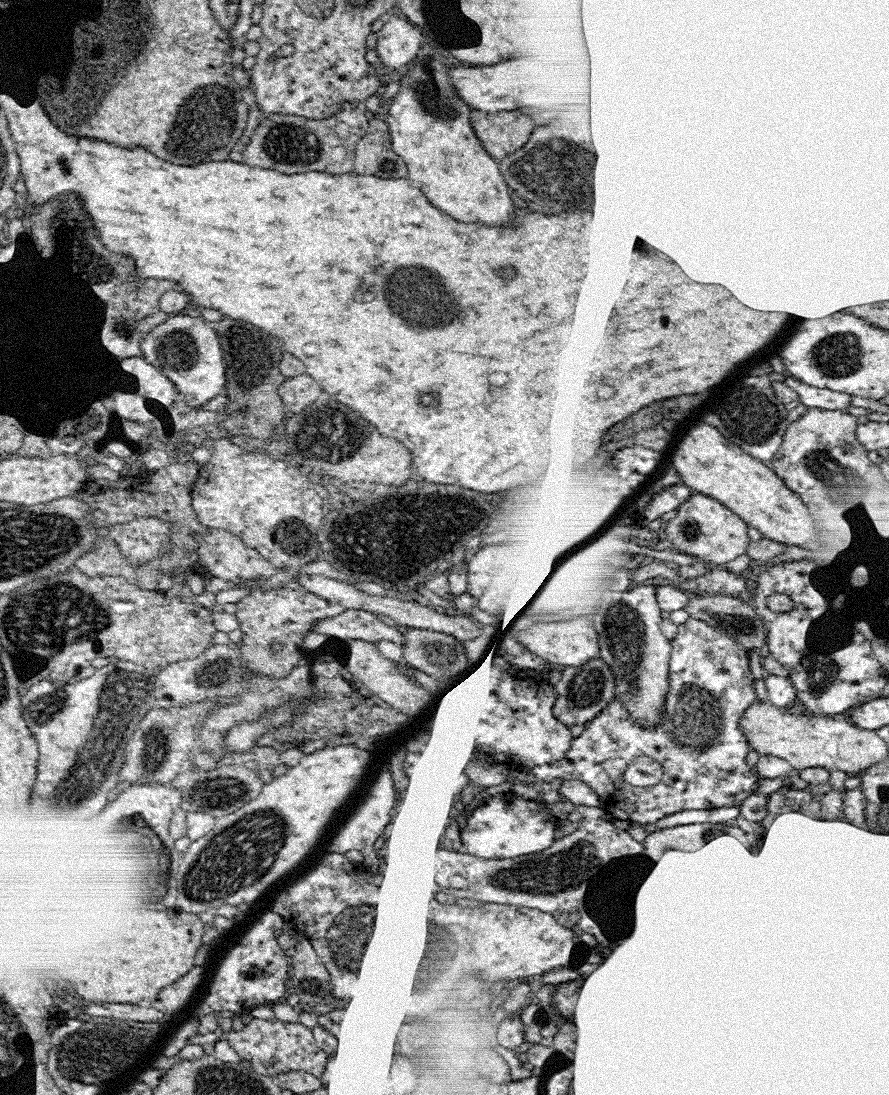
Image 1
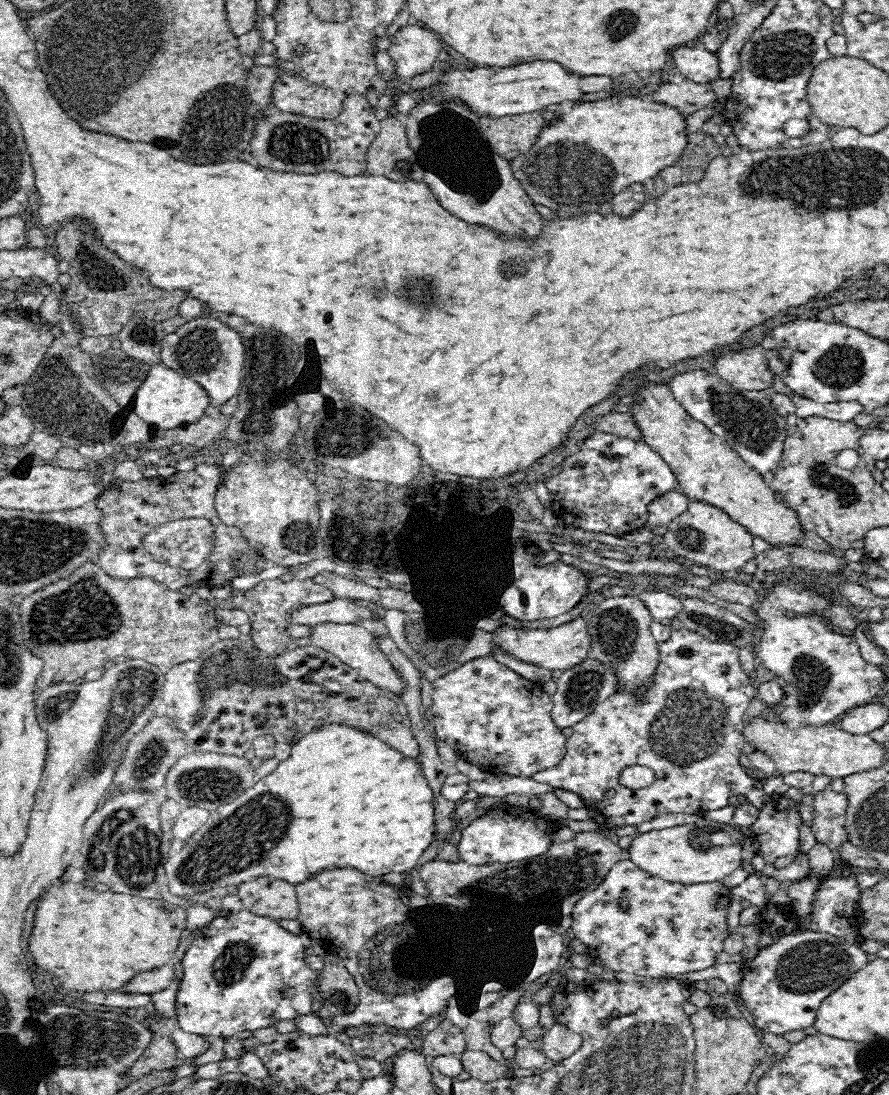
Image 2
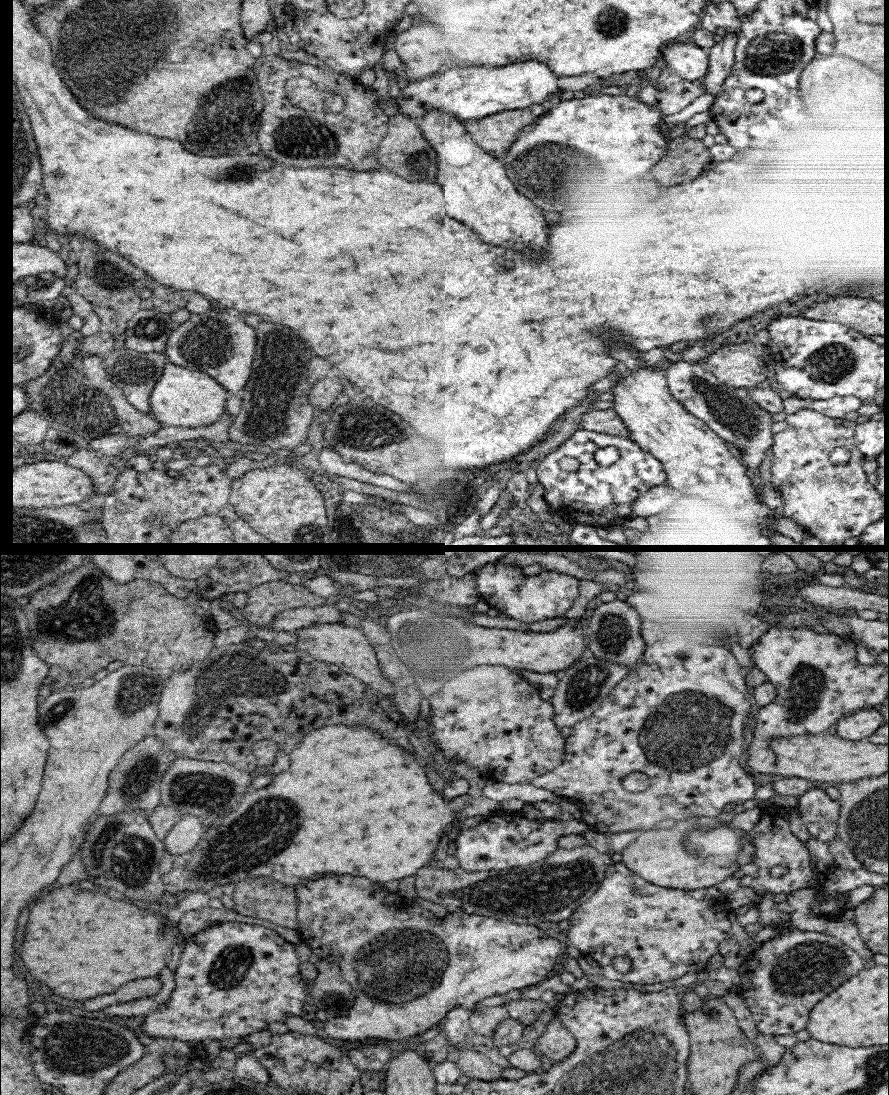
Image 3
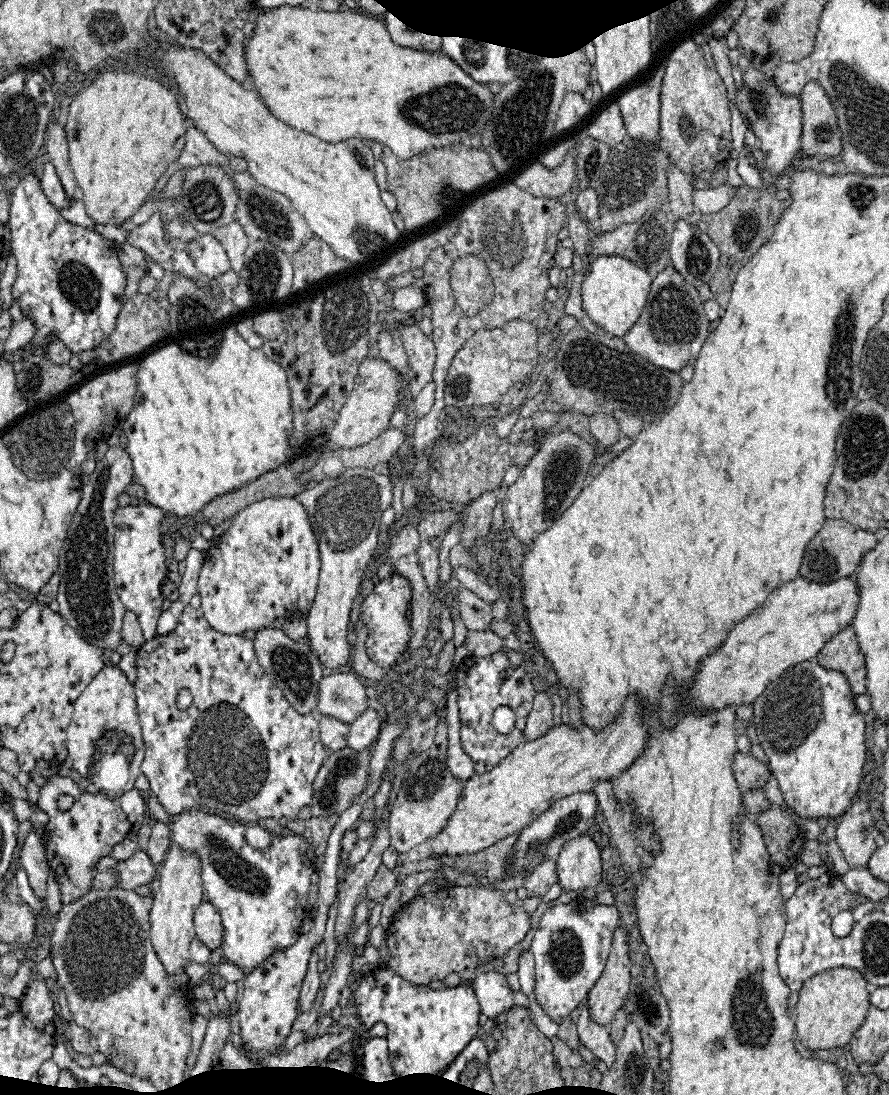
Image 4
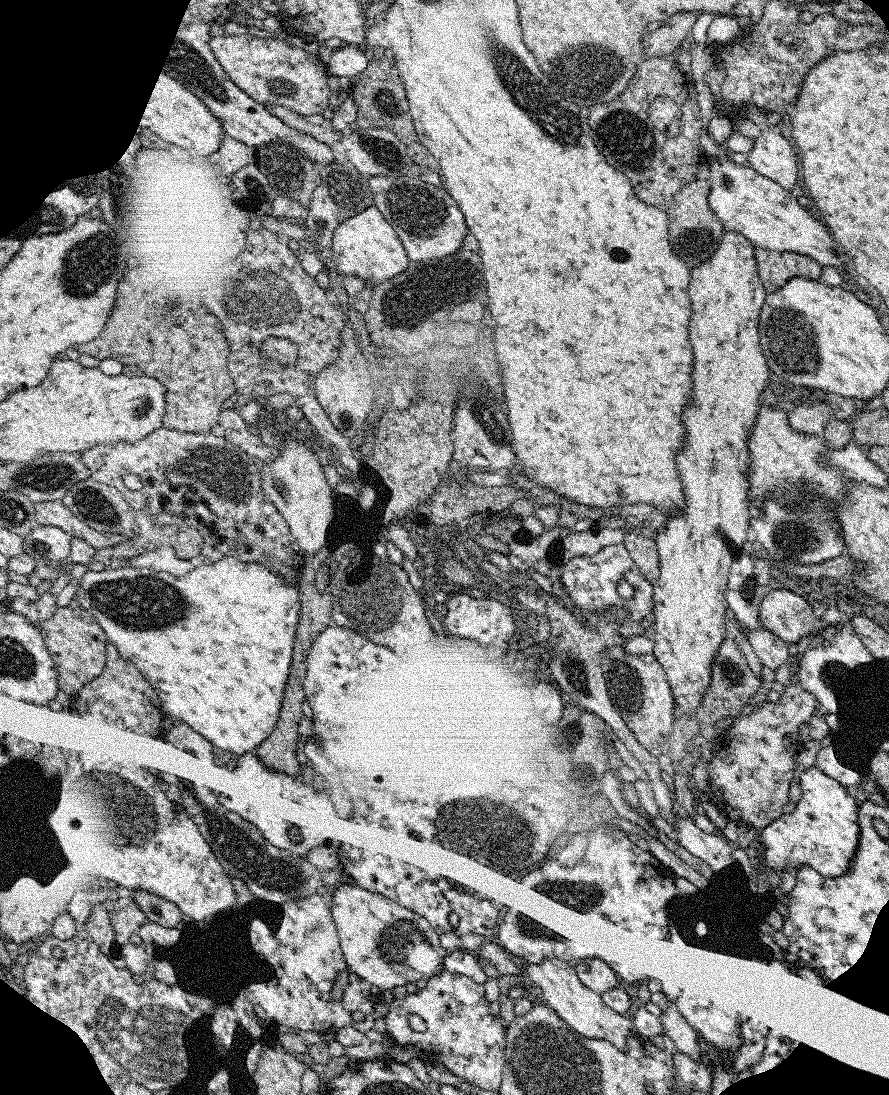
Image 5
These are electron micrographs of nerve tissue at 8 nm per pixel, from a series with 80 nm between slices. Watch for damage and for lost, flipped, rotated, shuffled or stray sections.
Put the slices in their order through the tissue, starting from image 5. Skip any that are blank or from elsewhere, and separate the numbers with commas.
5, 4, 3, 2, 1

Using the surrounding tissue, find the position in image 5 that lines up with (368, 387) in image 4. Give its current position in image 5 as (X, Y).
(292, 499)

